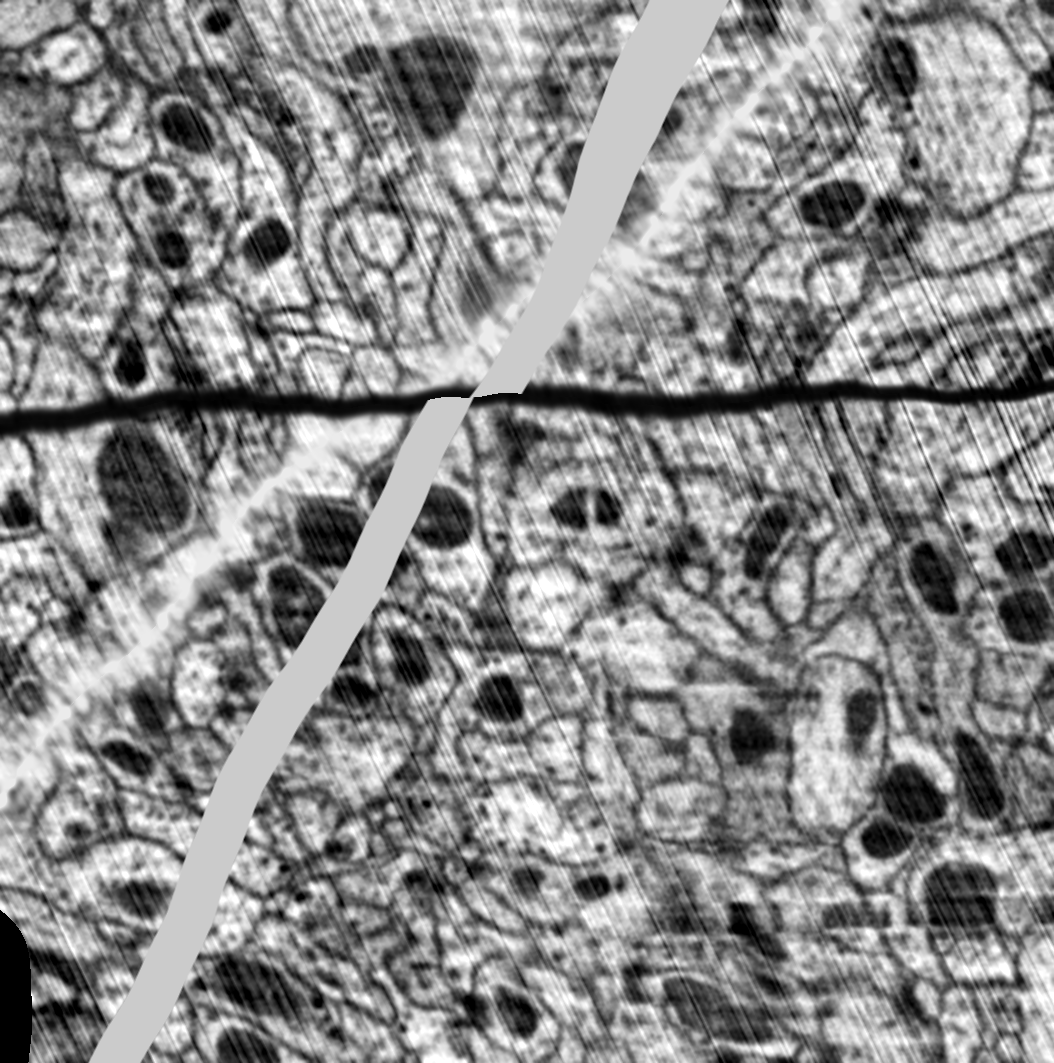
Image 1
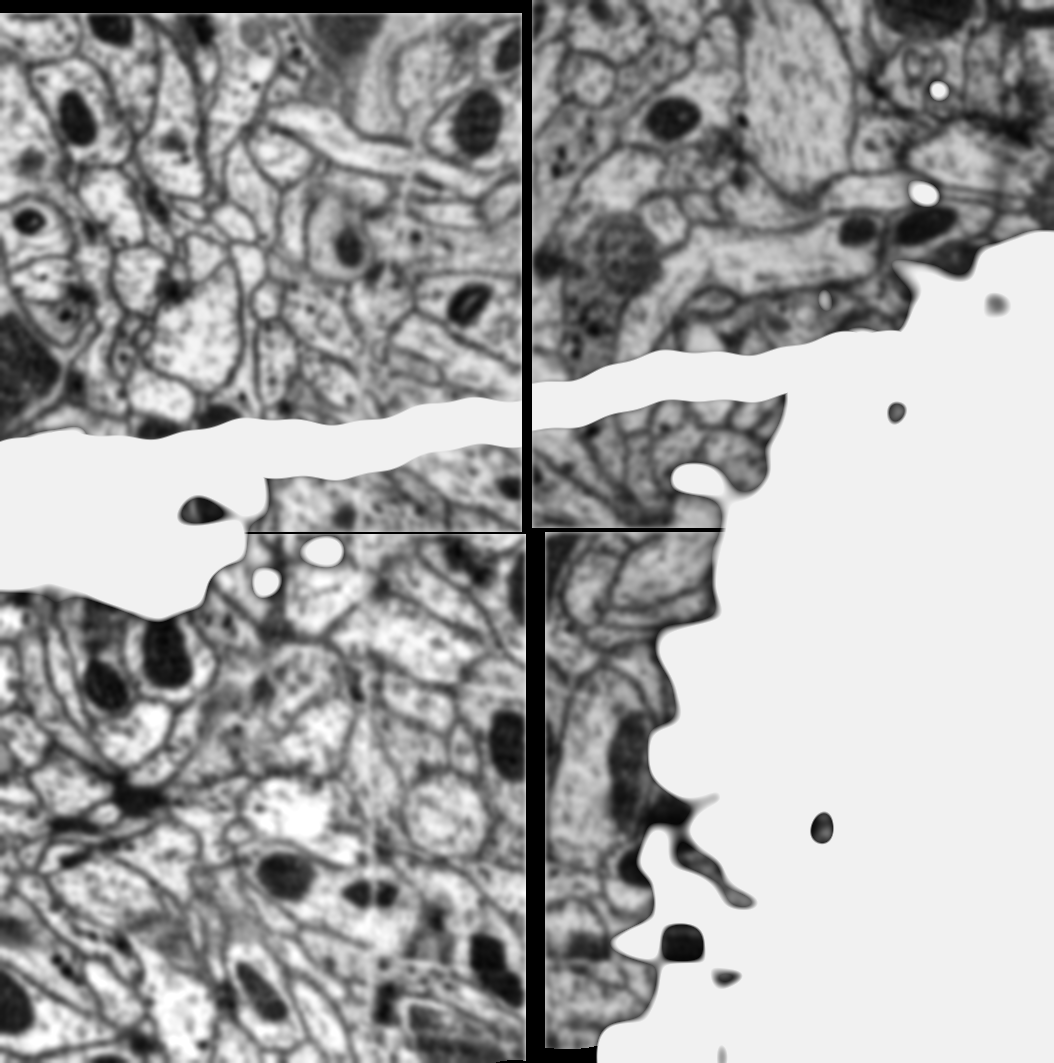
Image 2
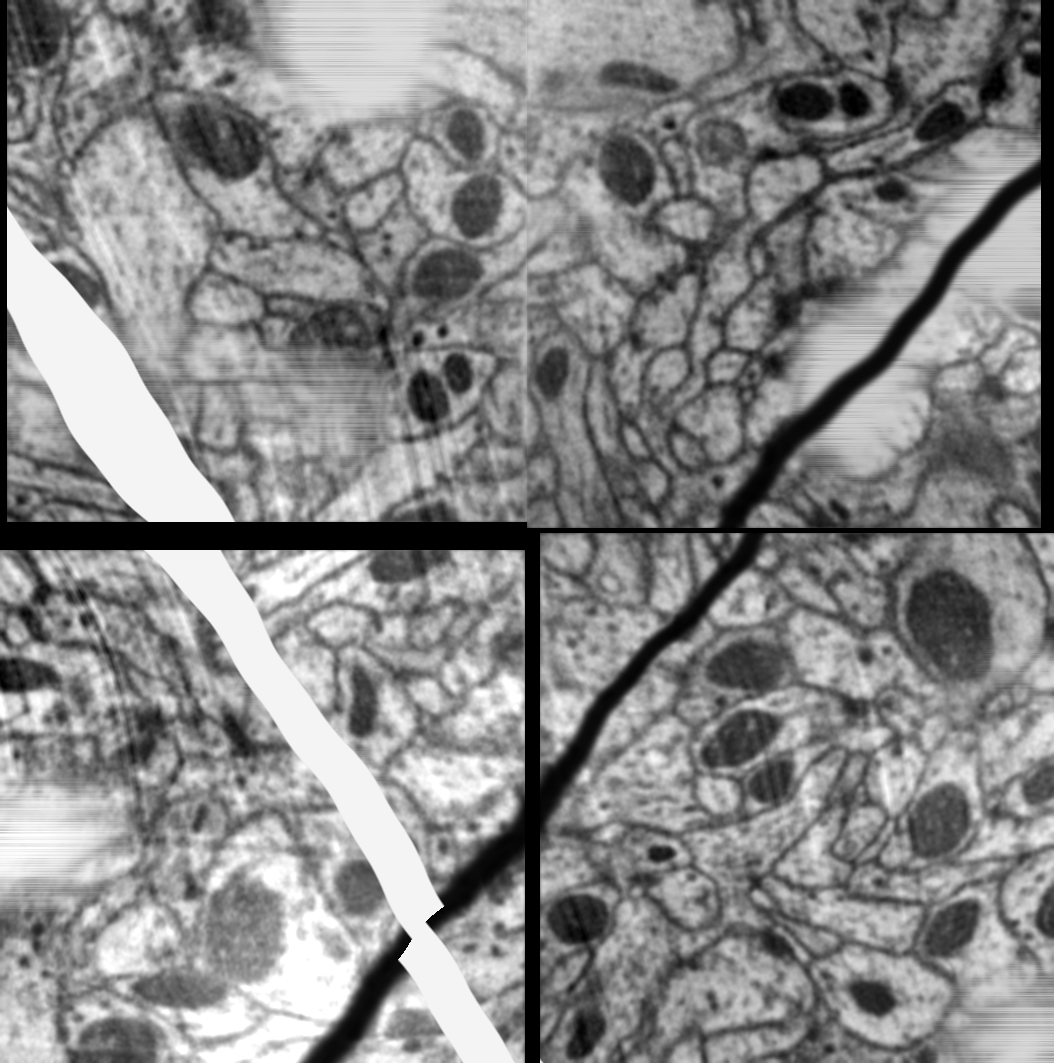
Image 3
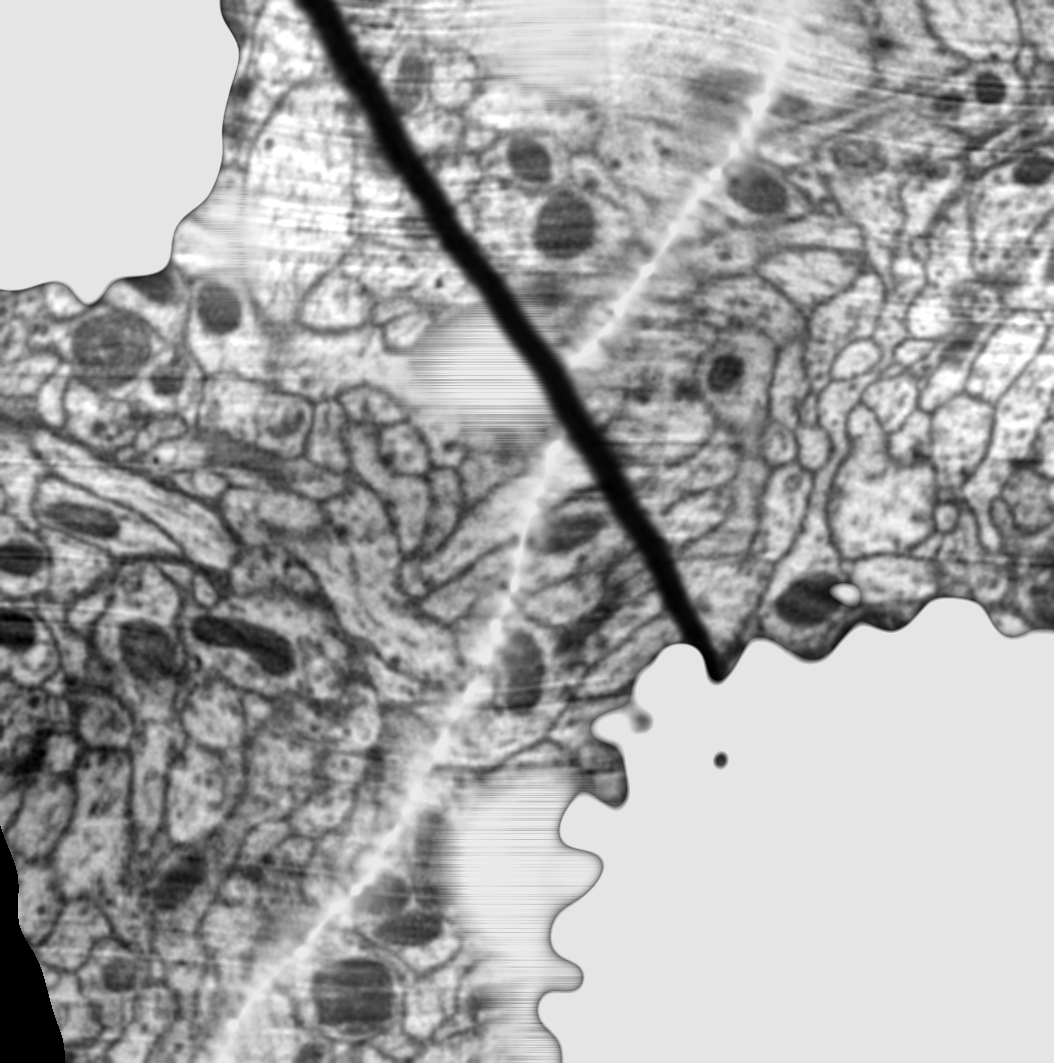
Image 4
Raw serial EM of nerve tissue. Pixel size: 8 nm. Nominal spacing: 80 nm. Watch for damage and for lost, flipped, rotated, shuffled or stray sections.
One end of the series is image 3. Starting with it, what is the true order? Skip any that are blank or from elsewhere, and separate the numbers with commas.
3, 4, 2, 1

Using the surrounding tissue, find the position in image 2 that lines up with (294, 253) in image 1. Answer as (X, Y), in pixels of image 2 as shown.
(196, 154)

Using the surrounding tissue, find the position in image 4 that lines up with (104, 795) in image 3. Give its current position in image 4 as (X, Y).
(317, 750)

